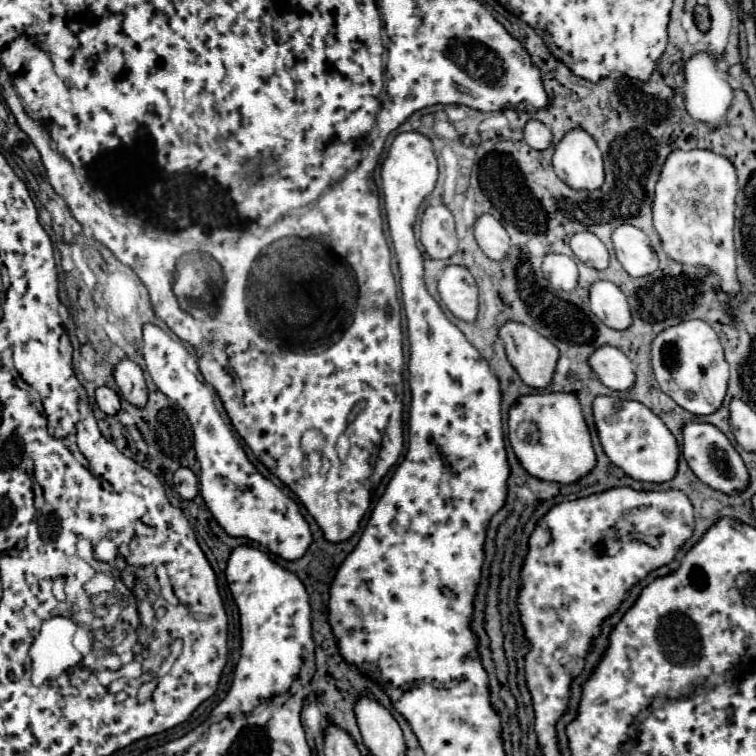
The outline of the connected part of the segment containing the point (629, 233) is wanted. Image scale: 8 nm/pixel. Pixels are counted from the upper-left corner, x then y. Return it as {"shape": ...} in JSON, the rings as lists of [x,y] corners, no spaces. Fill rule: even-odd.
{"shape":[[[622,224],[614,232],[612,242],[614,242],[616,258],[620,260],[620,264],[624,266],[624,270],[630,276],[642,278],[642,276],[648,276],[650,272],[658,270],[658,256],[654,252],[648,236],[640,228]]]}

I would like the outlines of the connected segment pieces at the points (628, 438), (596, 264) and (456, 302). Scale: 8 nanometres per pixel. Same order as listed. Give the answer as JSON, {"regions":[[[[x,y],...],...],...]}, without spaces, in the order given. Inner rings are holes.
{"regions":[[[[598,396],[594,400],[594,420],[606,456],[626,476],[638,482],[654,482],[654,484],[668,482],[676,476],[680,456],[678,442],[674,434],[666,428],[666,424],[650,408],[634,400]]],[[[578,232],[572,236],[570,240],[572,252],[576,254],[576,258],[580,258],[586,266],[592,266],[596,270],[604,270],[608,268],[608,250],[602,244],[602,240],[598,236],[594,236],[592,232]]],[[[464,266],[444,268],[438,292],[446,308],[464,322],[474,322],[478,316],[478,288],[476,280]]]]}

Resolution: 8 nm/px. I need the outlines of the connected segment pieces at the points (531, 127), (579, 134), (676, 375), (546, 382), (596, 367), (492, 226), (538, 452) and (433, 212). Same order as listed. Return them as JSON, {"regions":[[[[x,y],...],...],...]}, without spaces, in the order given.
{"regions":[[[[530,120],[524,126],[524,140],[534,148],[534,150],[546,150],[552,144],[552,132],[538,120]]],[[[570,130],[560,144],[556,144],[554,150],[554,158],[552,158],[554,170],[560,176],[560,180],[564,180],[570,188],[574,190],[598,190],[602,186],[604,180],[604,160],[602,160],[602,152],[600,148],[594,144],[594,138],[590,134],[586,134],[584,130]]],[[[688,320],[666,328],[652,342],[652,368],[664,394],[694,416],[714,414],[728,390],[728,364],[718,334],[702,320]]],[[[506,322],[500,328],[500,338],[510,364],[524,384],[532,388],[548,388],[552,384],[560,350],[550,340],[520,322]]],[[[602,346],[590,356],[590,366],[598,380],[616,392],[626,392],[634,386],[634,364],[624,352],[612,346]]],[[[490,214],[480,216],[476,220],[474,234],[476,234],[478,246],[484,250],[484,254],[490,260],[504,260],[508,256],[510,236],[494,216],[490,216]]],[[[542,392],[518,398],[518,402],[510,408],[508,438],[528,474],[546,482],[574,484],[596,466],[590,430],[574,394]]],[[[444,204],[426,208],[420,222],[420,242],[430,258],[446,260],[456,254],[454,218]]]]}

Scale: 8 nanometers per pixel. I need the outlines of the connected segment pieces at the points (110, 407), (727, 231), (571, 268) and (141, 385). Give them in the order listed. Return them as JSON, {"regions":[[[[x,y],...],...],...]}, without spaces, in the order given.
{"regions":[[[[102,386],[96,390],[96,404],[104,414],[114,416],[120,410],[120,396],[114,390]]],[[[676,150],[668,156],[668,162],[662,168],[654,198],[654,226],[666,254],[682,264],[710,268],[720,280],[720,290],[732,296],[740,296],[732,240],[736,182],[736,168],[726,156],[710,150]]],[[[548,254],[544,258],[542,270],[548,278],[548,282],[556,290],[574,290],[578,286],[578,268],[576,262],[570,256],[564,254]]],[[[124,358],[116,364],[114,368],[114,380],[122,392],[122,396],[142,408],[148,400],[148,390],[146,390],[146,380],[144,380],[144,374],[140,370],[140,366],[136,362],[132,362],[130,358]]]]}

